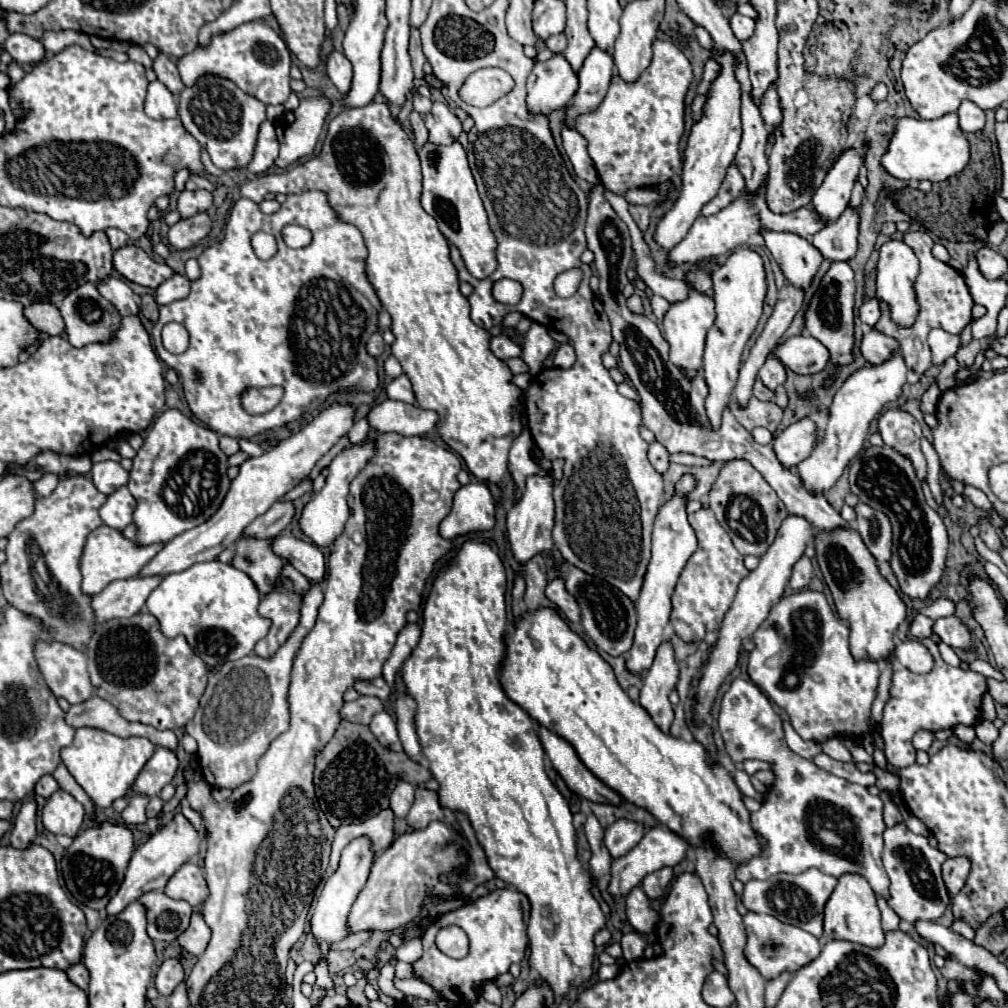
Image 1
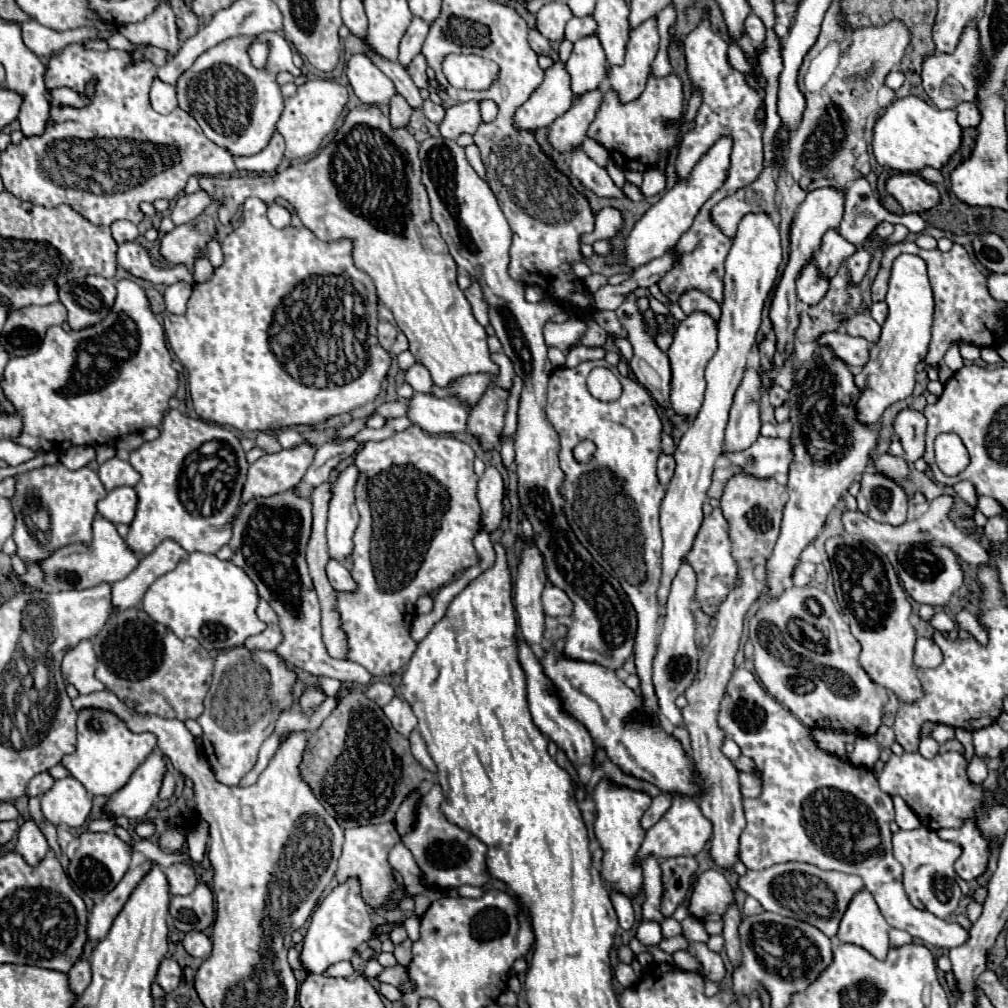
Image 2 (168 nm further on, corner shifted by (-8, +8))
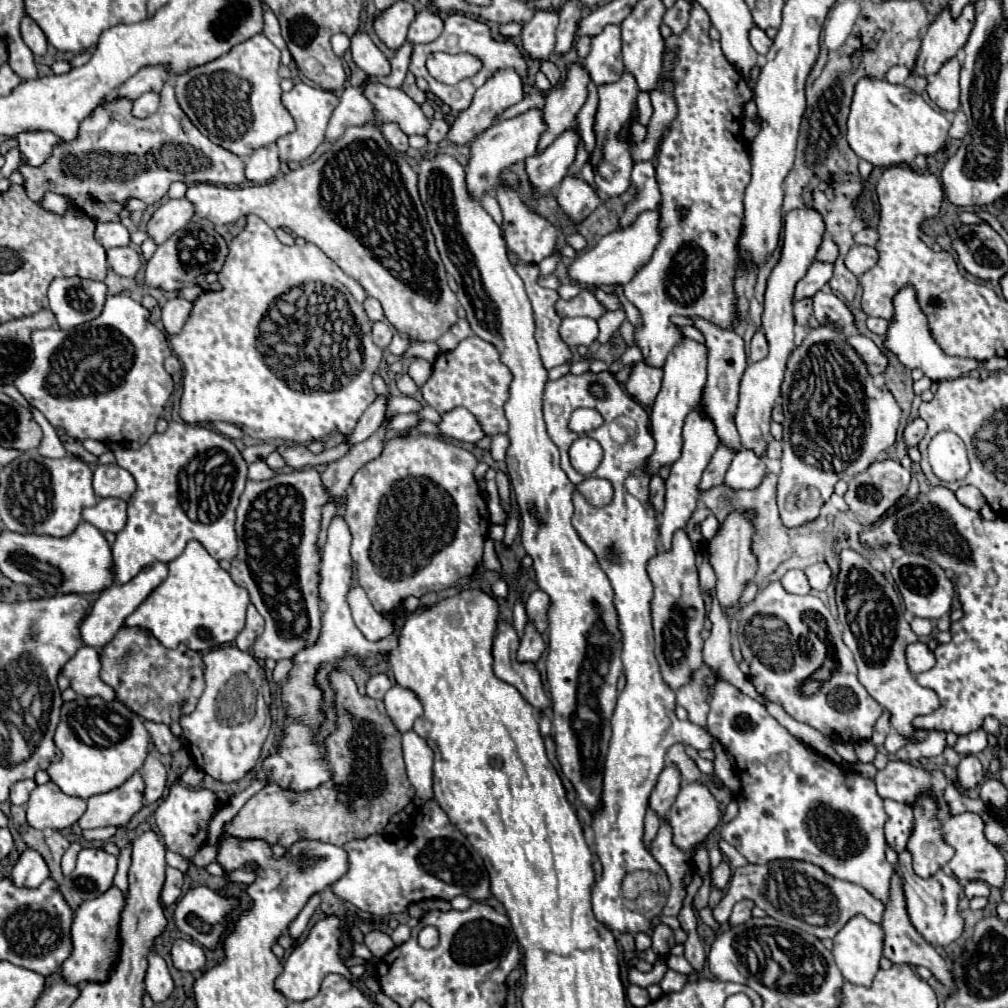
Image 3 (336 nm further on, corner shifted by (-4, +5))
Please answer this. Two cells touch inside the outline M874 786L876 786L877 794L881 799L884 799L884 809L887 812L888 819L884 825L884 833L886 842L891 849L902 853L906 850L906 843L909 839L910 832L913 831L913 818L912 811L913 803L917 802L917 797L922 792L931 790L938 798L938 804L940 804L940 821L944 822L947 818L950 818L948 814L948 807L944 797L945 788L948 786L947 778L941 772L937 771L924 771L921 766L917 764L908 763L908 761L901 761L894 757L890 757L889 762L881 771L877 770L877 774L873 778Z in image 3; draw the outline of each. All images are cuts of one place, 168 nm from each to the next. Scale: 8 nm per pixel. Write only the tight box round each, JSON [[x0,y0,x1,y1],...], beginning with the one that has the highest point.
[[873,757,950,822],[884,799,913,854]]

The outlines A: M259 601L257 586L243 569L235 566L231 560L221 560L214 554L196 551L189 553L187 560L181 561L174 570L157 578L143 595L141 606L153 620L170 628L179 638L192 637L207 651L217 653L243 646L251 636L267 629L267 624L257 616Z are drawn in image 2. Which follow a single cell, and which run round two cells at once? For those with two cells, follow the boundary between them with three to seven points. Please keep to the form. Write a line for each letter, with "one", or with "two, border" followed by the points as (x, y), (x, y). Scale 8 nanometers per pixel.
A: one

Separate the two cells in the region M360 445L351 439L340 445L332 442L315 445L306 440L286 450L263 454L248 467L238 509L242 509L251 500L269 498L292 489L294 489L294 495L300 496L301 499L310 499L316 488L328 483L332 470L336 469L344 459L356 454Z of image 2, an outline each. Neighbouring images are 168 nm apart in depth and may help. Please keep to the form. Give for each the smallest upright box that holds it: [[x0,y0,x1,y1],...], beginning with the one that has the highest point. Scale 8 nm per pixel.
[[294,439,360,499],[238,441,318,509]]

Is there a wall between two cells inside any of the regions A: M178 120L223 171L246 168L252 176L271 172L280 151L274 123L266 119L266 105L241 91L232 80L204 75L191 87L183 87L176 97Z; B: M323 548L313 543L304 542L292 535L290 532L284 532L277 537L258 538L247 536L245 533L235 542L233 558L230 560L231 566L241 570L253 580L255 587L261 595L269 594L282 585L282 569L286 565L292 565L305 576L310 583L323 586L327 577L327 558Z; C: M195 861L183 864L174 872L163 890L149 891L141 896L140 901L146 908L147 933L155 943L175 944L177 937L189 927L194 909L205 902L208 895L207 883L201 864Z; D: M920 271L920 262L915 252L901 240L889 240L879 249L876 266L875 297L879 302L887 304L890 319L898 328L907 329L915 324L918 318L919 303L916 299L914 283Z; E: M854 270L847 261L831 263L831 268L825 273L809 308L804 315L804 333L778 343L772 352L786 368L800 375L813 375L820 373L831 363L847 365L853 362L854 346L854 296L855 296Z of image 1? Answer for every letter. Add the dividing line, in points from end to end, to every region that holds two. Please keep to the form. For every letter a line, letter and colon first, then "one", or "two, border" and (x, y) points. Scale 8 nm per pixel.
A: two, border (266, 119), (259, 126), (253, 155), (246, 164), (246, 167)
B: two, border (274, 537), (271, 544), (272, 549), (290, 564)
C: two, border (163, 890), (170, 897), (187, 901), (194, 908)
D: one
E: two, border (805, 332), (818, 339), (826, 347), (831, 362)

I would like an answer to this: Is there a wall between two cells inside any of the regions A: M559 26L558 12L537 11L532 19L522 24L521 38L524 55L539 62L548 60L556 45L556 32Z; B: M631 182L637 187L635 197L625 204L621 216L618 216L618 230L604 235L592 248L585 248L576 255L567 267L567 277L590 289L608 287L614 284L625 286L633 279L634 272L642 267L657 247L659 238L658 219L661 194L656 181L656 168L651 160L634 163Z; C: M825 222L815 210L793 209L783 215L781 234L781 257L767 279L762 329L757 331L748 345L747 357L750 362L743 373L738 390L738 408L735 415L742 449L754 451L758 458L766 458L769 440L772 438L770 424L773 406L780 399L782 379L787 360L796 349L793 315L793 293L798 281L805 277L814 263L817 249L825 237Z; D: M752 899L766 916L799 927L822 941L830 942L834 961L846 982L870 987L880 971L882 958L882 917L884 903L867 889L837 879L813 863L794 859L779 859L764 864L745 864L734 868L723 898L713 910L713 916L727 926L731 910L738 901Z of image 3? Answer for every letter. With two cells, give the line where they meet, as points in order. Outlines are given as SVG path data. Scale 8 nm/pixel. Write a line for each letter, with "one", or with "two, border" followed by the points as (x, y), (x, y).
A: one
B: two, border (658, 209), (647, 210), (635, 220), (633, 225), (618, 230)
C: two, border (761, 330), (766, 338), (766, 354), (763, 358), (750, 362)
D: two, border (879, 925), (868, 920), (862, 914), (857, 914), (830, 941)

